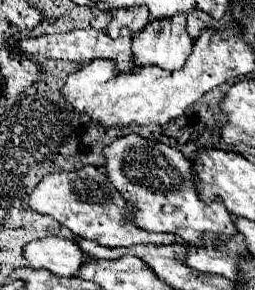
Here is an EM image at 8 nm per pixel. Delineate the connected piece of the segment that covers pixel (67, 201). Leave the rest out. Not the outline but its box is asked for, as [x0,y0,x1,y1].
[30,165,176,247]

